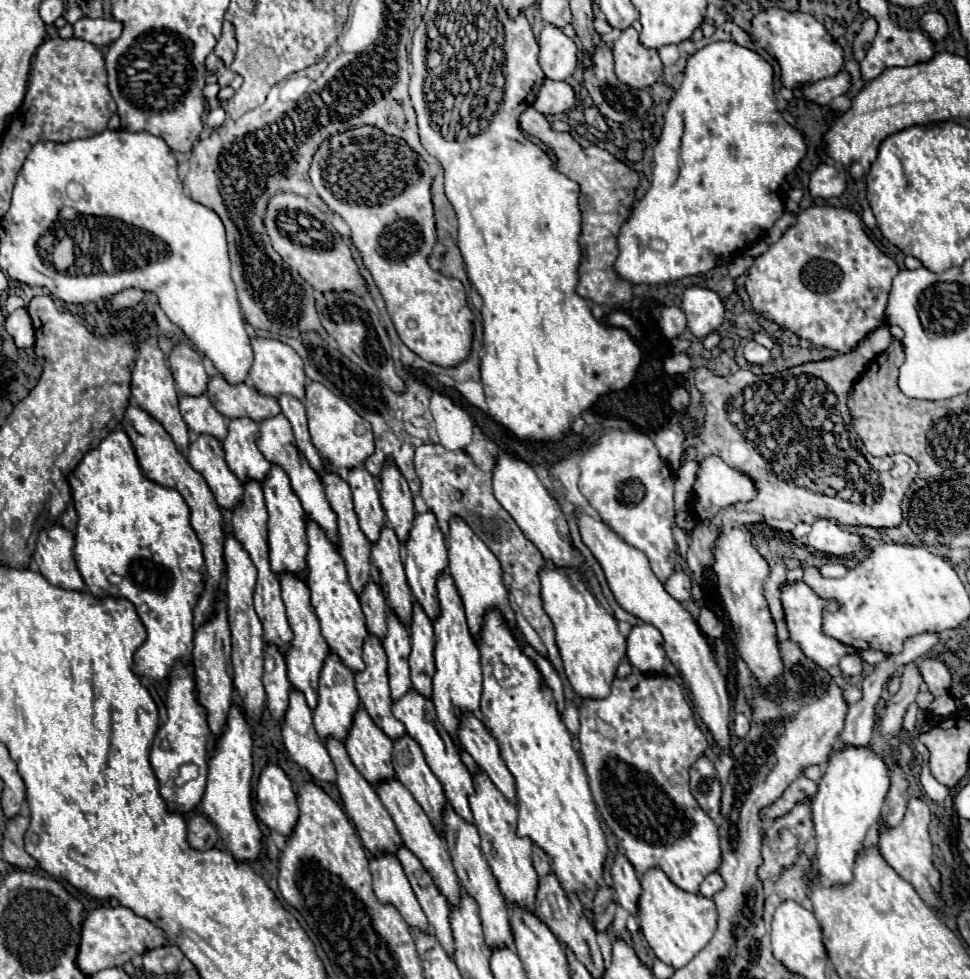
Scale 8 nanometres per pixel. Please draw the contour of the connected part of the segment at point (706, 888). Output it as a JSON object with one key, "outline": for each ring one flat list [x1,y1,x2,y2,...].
{"outline":[[713,872,713,874,709,874,705,880,703,880,703,884,701,884,701,894,703,896,707,896,707,898,711,898,715,892,719,892,723,888,723,878,719,876,719,872]]}

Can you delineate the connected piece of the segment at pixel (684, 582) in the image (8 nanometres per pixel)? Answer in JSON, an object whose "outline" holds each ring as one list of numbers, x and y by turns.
{"outline":[[675,570,667,582,665,582,665,590,679,602,683,600,691,600,691,594,689,594,689,588,691,588,691,578,687,572,683,570]]}

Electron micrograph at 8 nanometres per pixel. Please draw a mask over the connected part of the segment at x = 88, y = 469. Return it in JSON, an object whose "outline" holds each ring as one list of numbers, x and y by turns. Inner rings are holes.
{"outline":[[113,430,95,450,85,454,77,470,71,472,69,484,79,516,73,558,85,580,85,586,97,598,121,596,133,602,147,630,147,640,135,652,133,672,137,676,163,680,169,676,177,660,191,660,193,608,199,594,203,592,203,554,201,542,189,524,189,508,177,490,155,484,141,472,131,440,123,430]]}

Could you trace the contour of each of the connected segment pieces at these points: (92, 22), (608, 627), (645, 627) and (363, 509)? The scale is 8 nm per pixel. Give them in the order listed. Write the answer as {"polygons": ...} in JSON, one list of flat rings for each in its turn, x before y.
{"polygons":[[[85,16,73,24,73,34,75,34,75,38,87,40,95,46,103,46,103,44,111,44,113,40,119,38,121,24,115,20]],[[545,564,539,570,539,580,543,608,553,620,557,648,573,690,581,698,605,698,611,692,617,666,625,656,625,636,619,632,615,616,605,610,575,568]],[[645,622,635,624,627,636,627,658,643,674,663,674,665,650,661,632]],[[359,466,359,468,349,470,347,482,353,492,359,526,361,526,363,534,371,542,375,542,379,538,379,530,385,526,385,512,383,512,383,506,379,500,375,478,371,476,371,472,367,472,363,466]]]}

